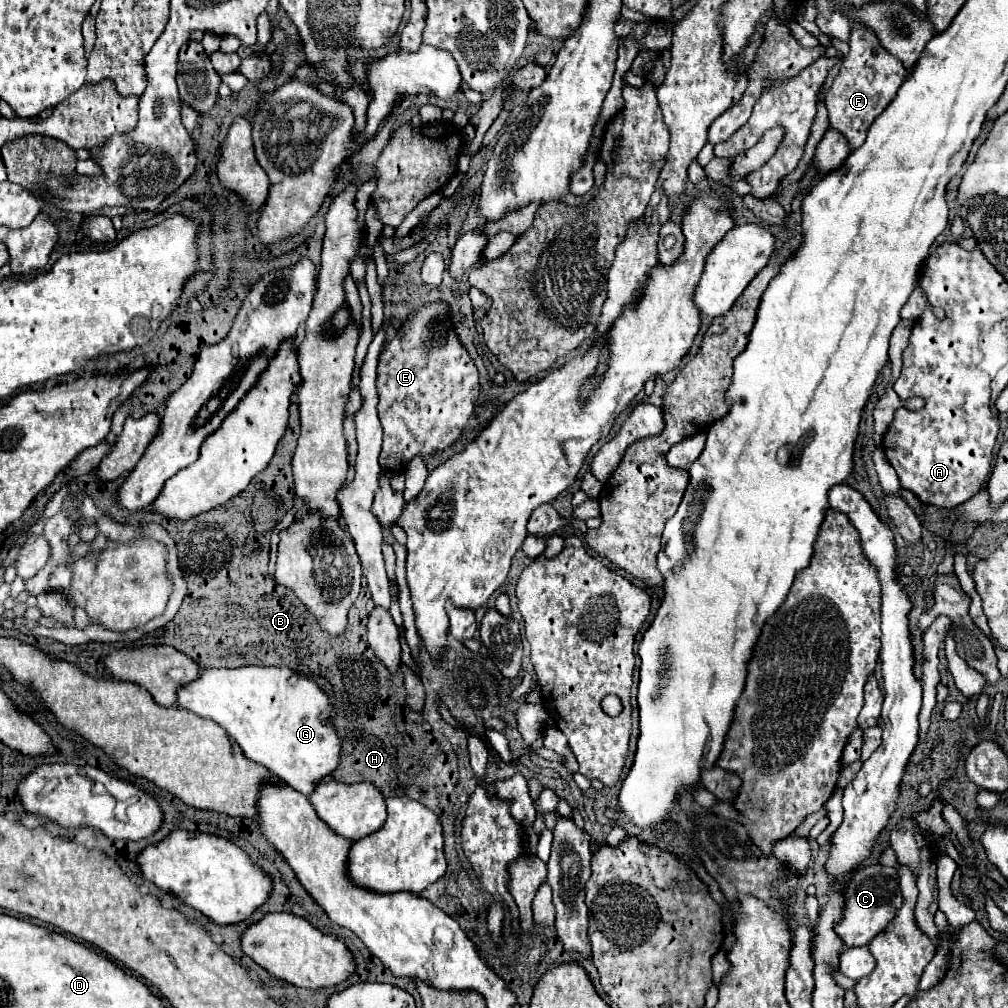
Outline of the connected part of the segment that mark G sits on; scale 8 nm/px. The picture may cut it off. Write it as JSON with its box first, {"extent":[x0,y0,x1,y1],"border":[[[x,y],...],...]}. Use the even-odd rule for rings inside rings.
{"extent":[176,667,340,795],"border":[[[288,667],[204,669],[198,679],[182,685],[176,695],[178,707],[218,723],[250,761],[264,765],[304,795],[310,795],[318,779],[330,775],[340,761],[340,739],[330,727],[334,709],[328,697],[312,679]]]}

